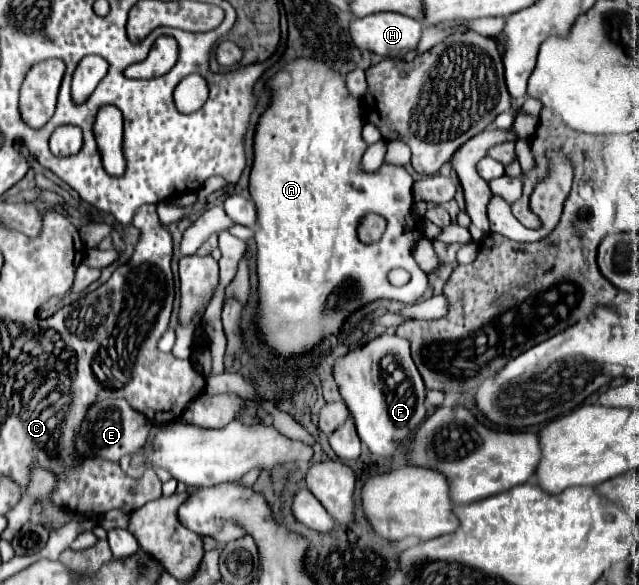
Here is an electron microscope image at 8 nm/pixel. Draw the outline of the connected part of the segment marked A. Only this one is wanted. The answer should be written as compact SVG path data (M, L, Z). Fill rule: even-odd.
M299 58L299 60L293 60L291 64L287 64L271 80L271 88L273 88L273 102L271 102L269 110L261 116L259 126L257 126L257 134L255 134L255 162L253 162L253 170L251 170L251 176L249 176L249 192L251 192L253 202L257 204L257 224L259 224L259 228L255 232L257 280L259 280L259 284L257 284L259 296L257 296L257 310L255 310L255 336L257 336L257 340L259 340L259 344L263 348L267 348L267 350L271 350L275 354L277 360L293 362L297 358L313 354L313 350L323 340L327 340L329 336L339 338L345 320L353 312L357 312L359 308L375 302L375 300L397 300L397 302L403 302L403 304L417 304L417 302L421 302L423 294L429 288L429 280L427 280L427 274L415 264L415 258L413 258L415 244L425 236L423 234L423 220L415 212L413 178L411 178L411 174L403 166L393 166L393 164L383 164L375 172L365 172L361 168L361 160L363 160L363 154L367 150L367 142L361 136L361 128L363 128L365 120L363 120L361 102L349 94L349 90L345 88L345 80L337 72L331 72L329 68L319 64L317 60L303 60L303 58ZM367 212L385 212L385 218L387 218L387 230L385 230L383 238L379 242L371 244L371 246L359 242L359 238L357 238L357 224L359 224L359 220ZM395 266L401 266L401 268L409 270L409 274L411 274L411 280L405 286L401 286L401 288L395 288L395 286L391 286L387 282L387 272L391 268L395 268Z

